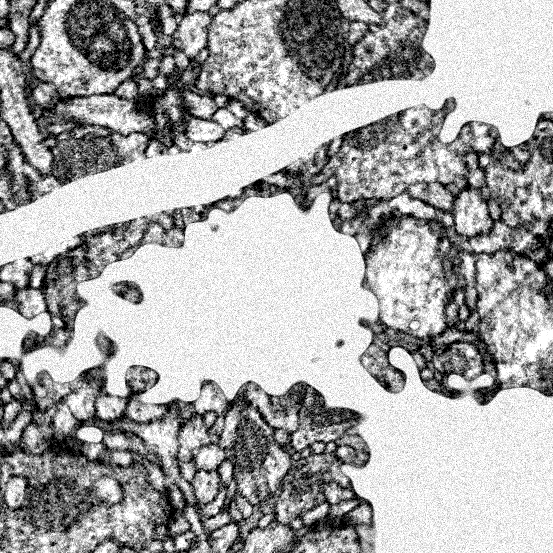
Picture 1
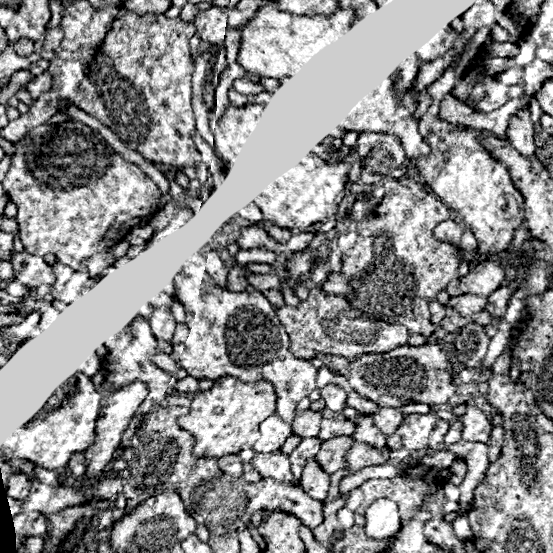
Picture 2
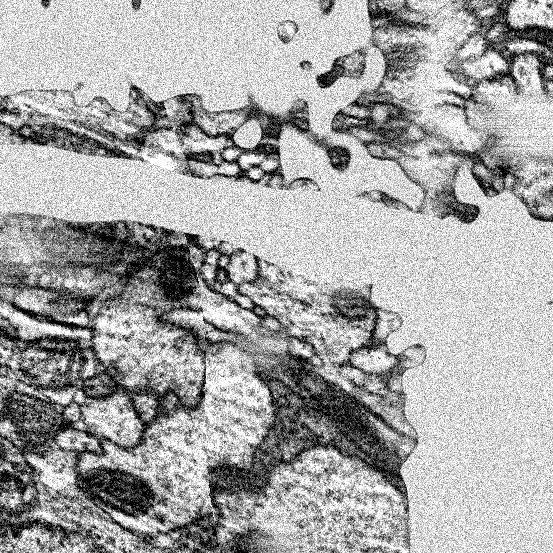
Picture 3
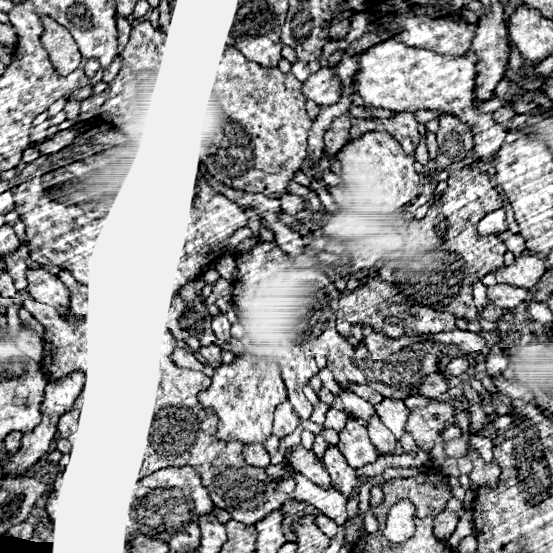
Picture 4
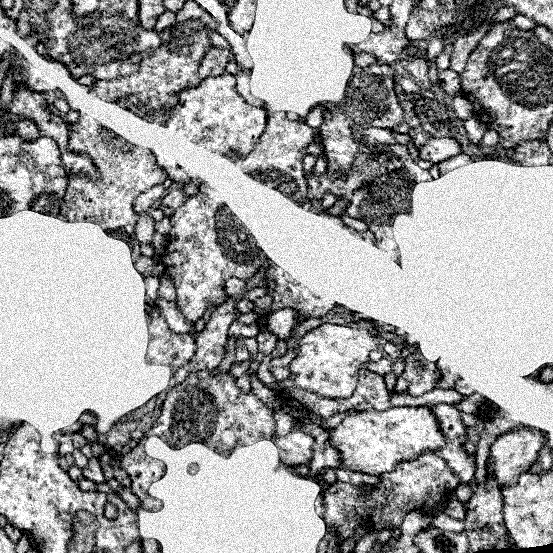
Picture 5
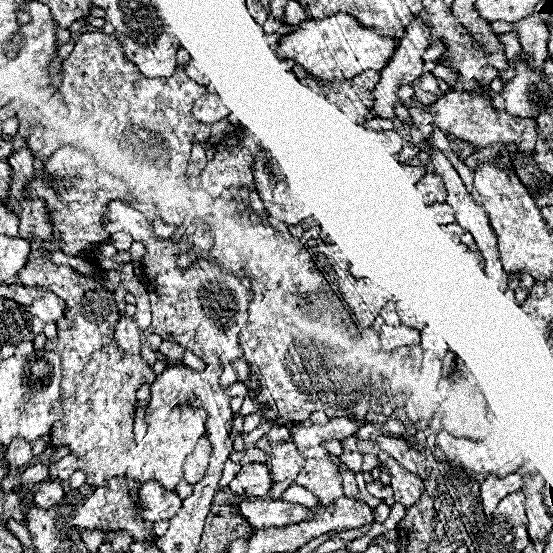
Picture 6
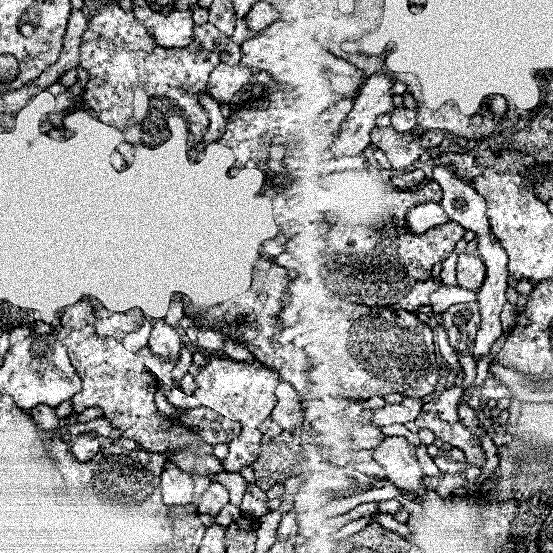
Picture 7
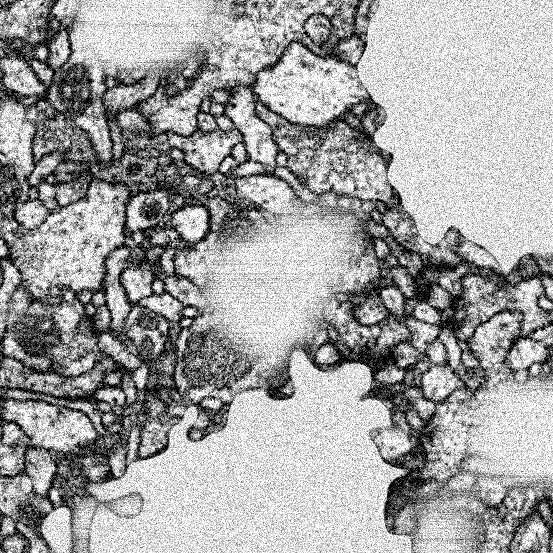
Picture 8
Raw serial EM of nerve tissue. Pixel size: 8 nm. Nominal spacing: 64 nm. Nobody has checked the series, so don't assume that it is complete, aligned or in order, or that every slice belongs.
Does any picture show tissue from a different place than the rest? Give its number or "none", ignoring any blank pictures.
3

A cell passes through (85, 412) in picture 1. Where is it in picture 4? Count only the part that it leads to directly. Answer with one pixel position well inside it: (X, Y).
(173, 431)

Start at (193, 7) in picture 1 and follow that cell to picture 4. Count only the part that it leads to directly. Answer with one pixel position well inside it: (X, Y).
(6, 240)

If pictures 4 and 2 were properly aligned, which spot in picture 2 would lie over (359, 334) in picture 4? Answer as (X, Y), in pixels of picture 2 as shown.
(314, 353)

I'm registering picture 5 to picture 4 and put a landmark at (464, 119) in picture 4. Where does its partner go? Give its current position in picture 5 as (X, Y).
(433, 389)

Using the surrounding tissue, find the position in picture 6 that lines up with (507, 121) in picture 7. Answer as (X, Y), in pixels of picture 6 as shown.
(506, 126)

